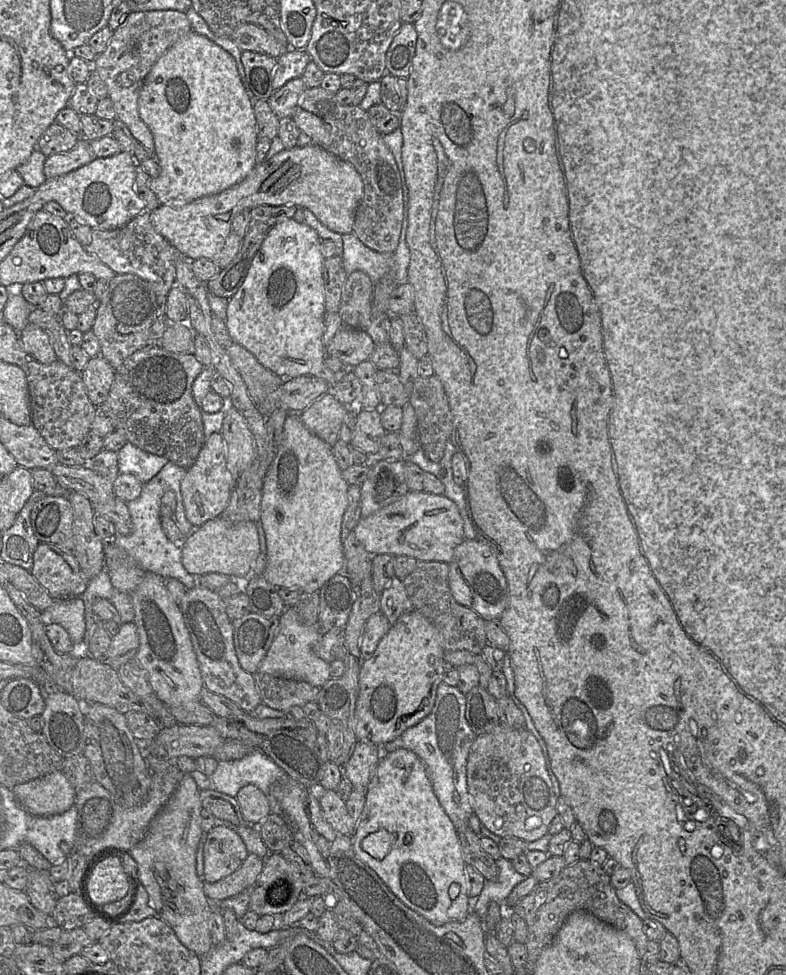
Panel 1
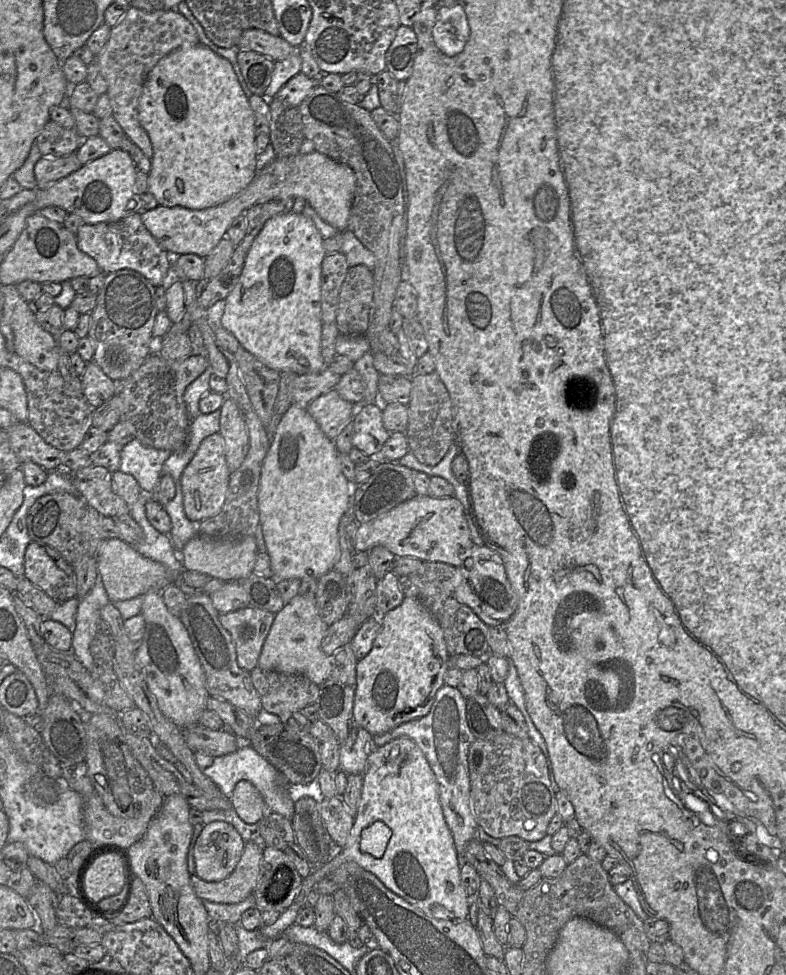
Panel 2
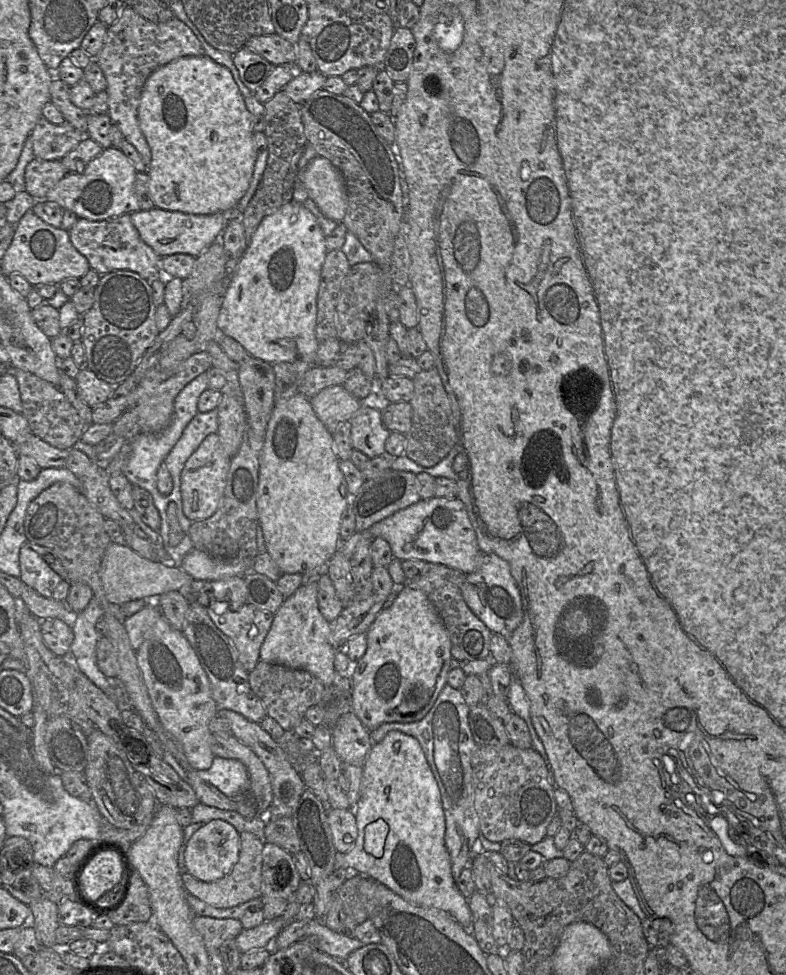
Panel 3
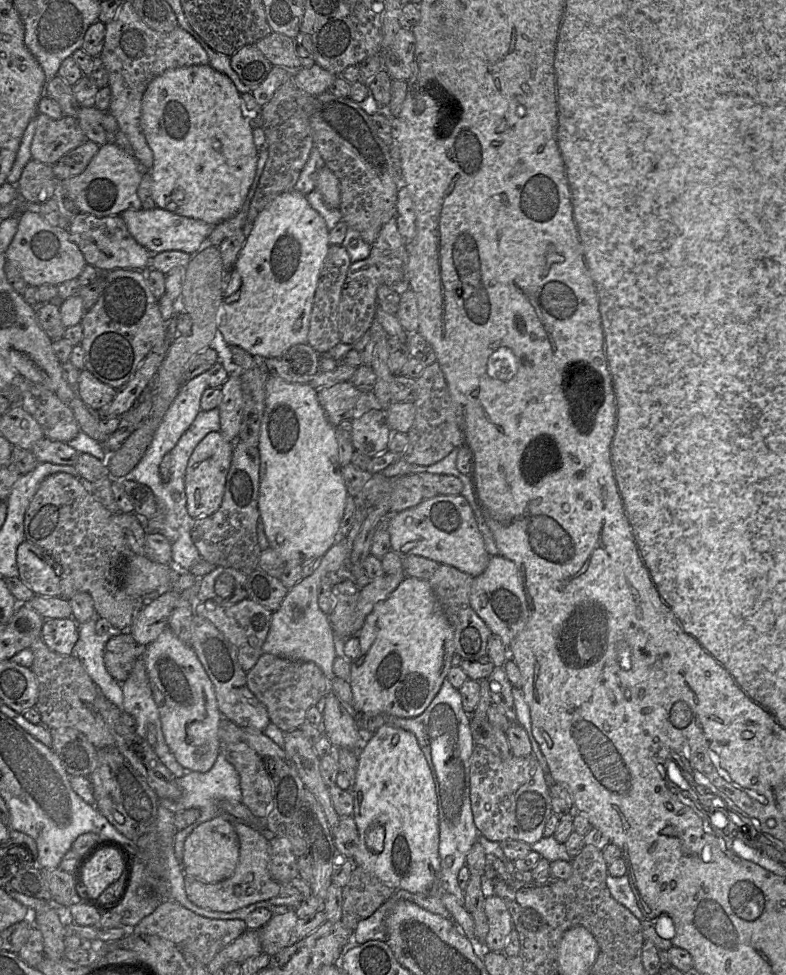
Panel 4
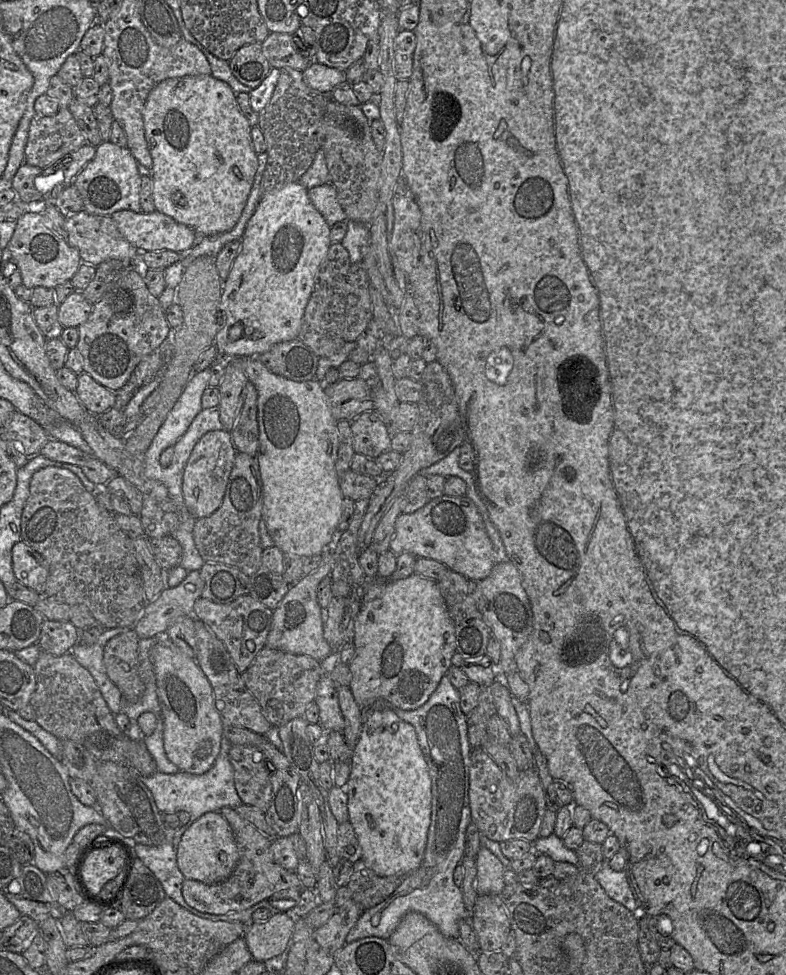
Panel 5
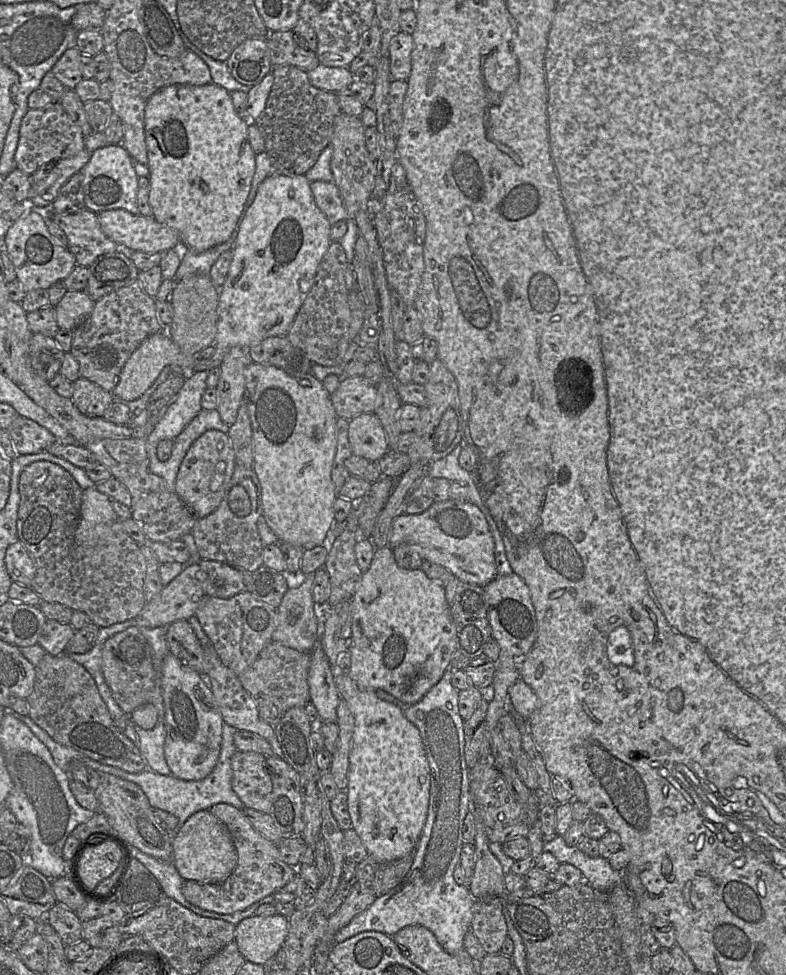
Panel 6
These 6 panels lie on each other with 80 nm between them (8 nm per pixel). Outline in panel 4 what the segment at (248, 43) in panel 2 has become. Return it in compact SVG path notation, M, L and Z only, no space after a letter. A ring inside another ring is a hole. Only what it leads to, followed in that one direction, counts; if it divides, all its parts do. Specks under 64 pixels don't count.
M272 31L255 45L273 66L284 67L290 71L297 71L302 67L295 41L291 37Z

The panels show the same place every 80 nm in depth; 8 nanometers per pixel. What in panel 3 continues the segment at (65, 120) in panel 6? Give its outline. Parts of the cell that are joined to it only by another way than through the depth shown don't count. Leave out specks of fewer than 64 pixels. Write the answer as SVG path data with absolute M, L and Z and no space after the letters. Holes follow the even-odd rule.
M43 116L30 136L35 157L43 160L61 160L85 137L68 122L54 124Z

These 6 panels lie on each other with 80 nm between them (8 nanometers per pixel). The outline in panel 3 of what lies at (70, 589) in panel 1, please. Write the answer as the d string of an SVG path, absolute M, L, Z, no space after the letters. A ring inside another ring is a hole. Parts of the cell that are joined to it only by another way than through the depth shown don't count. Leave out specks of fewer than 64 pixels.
M26 542L19 552L20 576L19 579L29 588L35 590L40 595L57 601L65 601L69 593L71 584L61 578L44 561L38 551L33 549L33 544Z

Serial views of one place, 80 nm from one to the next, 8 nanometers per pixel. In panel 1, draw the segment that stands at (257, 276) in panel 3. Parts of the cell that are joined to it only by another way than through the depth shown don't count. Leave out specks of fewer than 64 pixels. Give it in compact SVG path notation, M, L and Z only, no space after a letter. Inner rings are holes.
M293 218L282 221L268 232L243 284L228 301L225 323L232 340L284 380L309 375L335 384L339 378L325 365L324 259L313 228Z

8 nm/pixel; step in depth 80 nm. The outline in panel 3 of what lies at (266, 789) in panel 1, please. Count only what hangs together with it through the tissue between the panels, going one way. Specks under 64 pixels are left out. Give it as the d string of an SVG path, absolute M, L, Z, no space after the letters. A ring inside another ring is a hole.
M215 756L207 770L197 770L199 777L218 788L229 798L249 797L249 775L245 765L236 759Z

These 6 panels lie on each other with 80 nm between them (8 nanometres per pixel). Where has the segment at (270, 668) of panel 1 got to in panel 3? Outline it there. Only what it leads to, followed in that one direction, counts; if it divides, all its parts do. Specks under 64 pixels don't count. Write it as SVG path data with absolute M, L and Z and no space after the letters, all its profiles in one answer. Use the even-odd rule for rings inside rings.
M318 583L301 585L279 607L270 630L260 649L260 660L280 664L291 669L305 670L317 677L323 685L332 685L336 649L329 642L331 623L318 608Z

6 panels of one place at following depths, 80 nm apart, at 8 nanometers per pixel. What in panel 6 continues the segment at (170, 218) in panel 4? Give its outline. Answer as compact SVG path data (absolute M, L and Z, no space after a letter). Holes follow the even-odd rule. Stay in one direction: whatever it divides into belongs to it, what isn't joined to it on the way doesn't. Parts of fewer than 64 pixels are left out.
M112 209L99 213L98 220L103 233L128 252L163 253L181 243L176 230L159 223L153 216Z

